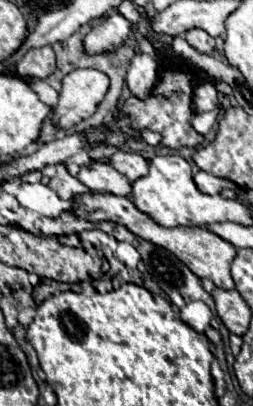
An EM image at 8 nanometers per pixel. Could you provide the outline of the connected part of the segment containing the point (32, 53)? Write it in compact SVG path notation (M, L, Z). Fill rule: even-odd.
M38 47L38 49L30 49L22 61L16 67L16 73L20 77L38 77L44 79L48 75L52 75L56 69L56 57L52 47Z

